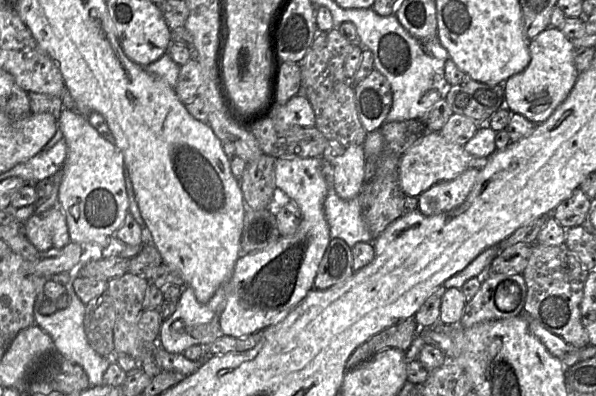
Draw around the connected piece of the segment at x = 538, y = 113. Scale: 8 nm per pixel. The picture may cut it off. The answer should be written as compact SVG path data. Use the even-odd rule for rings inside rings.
M549 26L530 41L528 48L530 53L528 66L504 83L505 107L510 112L520 114L535 125L539 125L548 120L567 99L580 73L574 63L575 48L572 42L558 28Z

